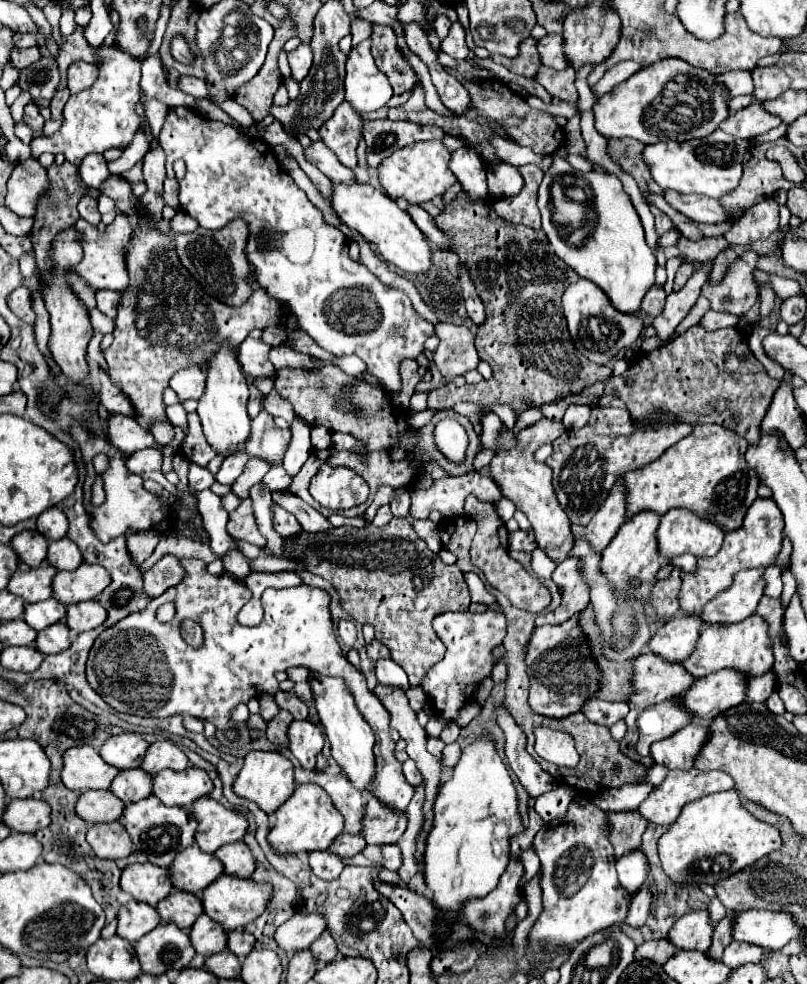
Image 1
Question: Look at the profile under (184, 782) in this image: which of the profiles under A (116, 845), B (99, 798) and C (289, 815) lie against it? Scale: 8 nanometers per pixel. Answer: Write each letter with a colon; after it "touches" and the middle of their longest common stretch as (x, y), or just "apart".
A: apart
B: apart
C: apart

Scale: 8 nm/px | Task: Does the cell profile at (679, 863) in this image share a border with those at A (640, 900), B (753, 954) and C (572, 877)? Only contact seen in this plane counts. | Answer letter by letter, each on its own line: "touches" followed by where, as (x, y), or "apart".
A: apart
B: apart
C: apart

